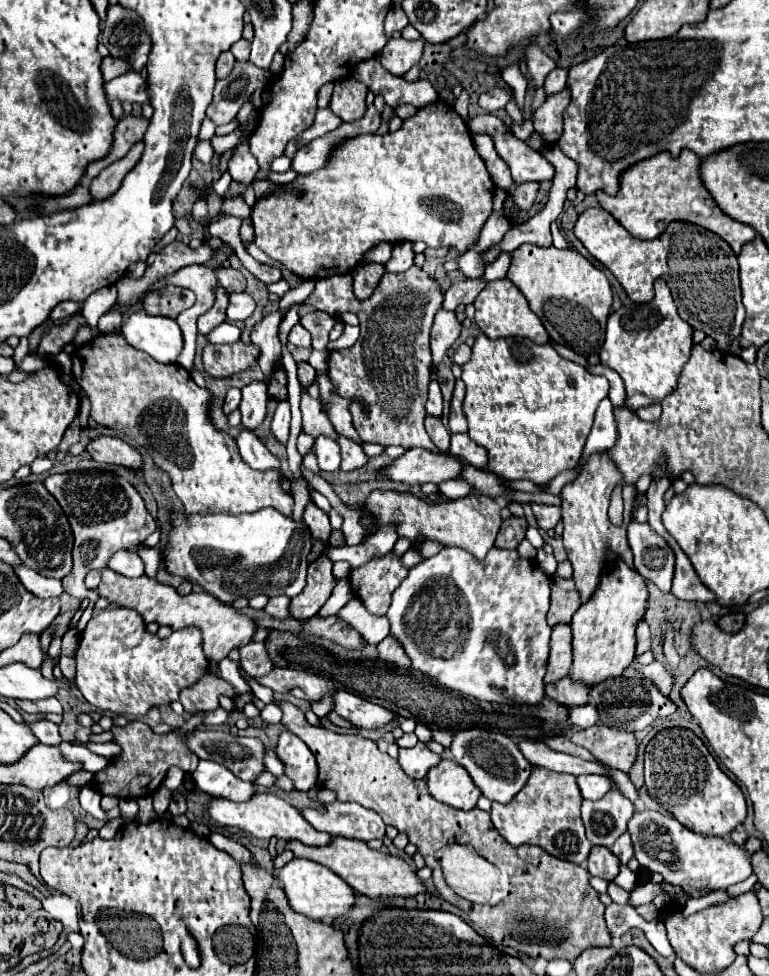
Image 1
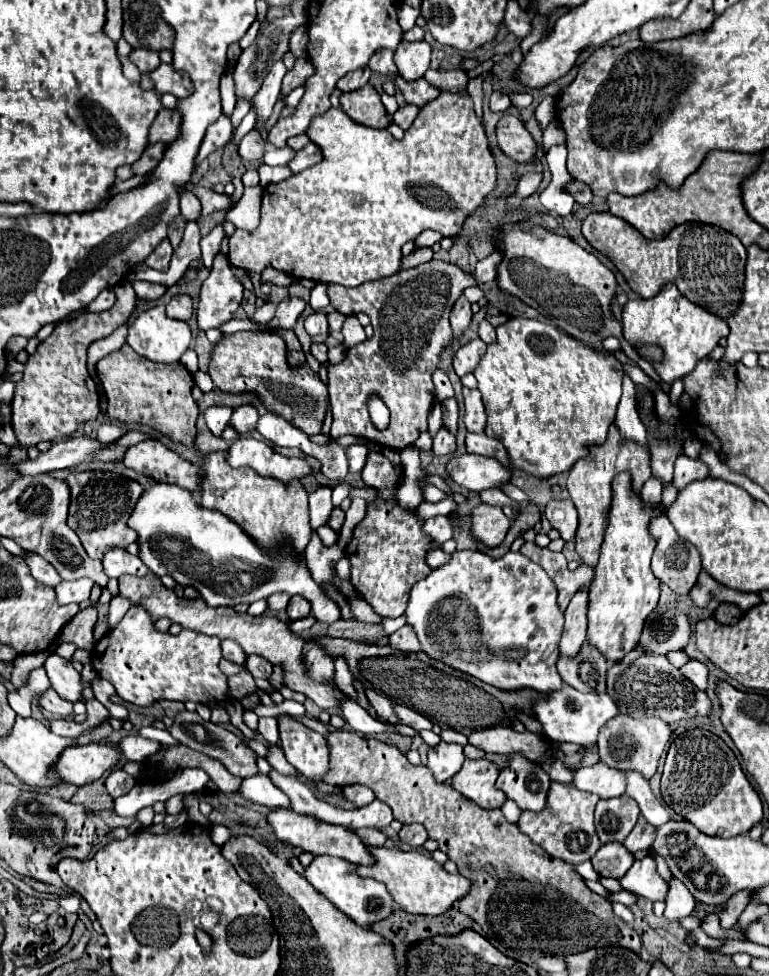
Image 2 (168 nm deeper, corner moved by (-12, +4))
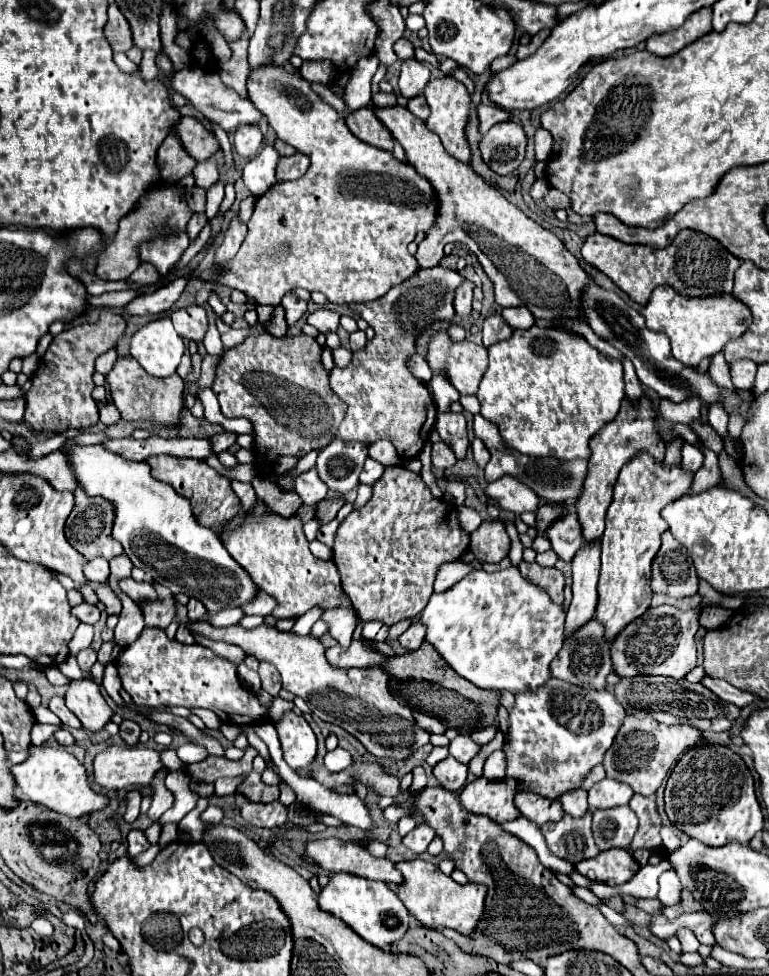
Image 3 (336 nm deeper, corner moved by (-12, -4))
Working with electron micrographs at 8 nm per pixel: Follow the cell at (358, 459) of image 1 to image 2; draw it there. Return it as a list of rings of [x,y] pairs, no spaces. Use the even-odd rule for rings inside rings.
[[[369,451],[361,477],[363,483],[379,487],[381,495],[367,507],[365,519],[355,527],[353,539],[345,547],[345,557],[351,561],[351,583],[377,615],[399,617],[405,613],[411,587],[431,571],[425,563],[425,553],[435,541],[421,531],[423,523],[413,511],[391,503],[393,489],[397,487],[397,471],[381,453]]]

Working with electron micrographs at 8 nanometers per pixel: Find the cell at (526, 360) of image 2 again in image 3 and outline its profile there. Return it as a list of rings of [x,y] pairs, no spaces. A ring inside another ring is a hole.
[[[541,327],[515,329],[511,339],[491,345],[487,351],[489,367],[479,383],[477,399],[481,403],[481,415],[499,427],[503,443],[529,457],[557,457],[561,461],[589,459],[591,437],[615,419],[625,397],[623,365],[613,357],[601,355],[583,337]]]

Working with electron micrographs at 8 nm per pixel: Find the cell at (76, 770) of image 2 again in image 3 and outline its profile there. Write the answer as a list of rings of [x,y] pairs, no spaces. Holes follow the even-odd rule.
[[[111,745],[95,759],[95,783],[107,789],[125,789],[129,785],[149,787],[161,769],[165,769],[161,751]]]

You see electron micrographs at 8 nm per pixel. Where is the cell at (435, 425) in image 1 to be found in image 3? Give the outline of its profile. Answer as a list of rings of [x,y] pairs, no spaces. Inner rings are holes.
[[[439,441],[439,443],[433,445],[431,461],[433,461],[433,467],[437,467],[437,469],[449,469],[449,467],[453,467],[453,465],[457,463],[453,451],[451,451],[449,445],[443,443],[443,441]]]

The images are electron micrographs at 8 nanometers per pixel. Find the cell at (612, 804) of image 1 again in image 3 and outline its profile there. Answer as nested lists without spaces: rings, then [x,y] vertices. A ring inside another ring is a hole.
[[[627,807],[593,811],[593,837],[601,851],[621,847],[629,851],[637,829],[637,815]]]

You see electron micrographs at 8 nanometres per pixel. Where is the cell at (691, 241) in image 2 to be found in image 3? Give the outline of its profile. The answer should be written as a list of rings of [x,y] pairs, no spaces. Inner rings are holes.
[[[691,229],[679,231],[671,245],[667,245],[665,249],[655,249],[647,245],[625,245],[609,235],[593,233],[587,237],[581,255],[589,265],[605,273],[639,305],[645,305],[651,297],[651,291],[659,285],[671,285],[677,293],[685,297],[731,293],[733,275],[741,265],[741,261],[733,257],[719,241]]]

